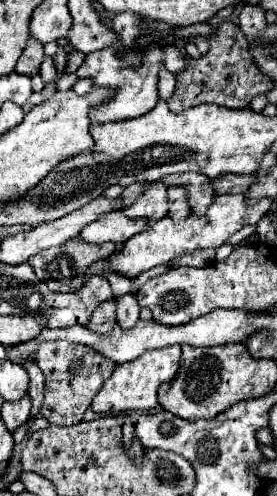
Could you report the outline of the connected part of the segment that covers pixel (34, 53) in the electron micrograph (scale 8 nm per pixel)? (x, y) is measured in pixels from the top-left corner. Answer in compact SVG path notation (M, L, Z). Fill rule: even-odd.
M30 39L28 45L24 47L20 59L18 59L16 71L18 71L18 73L24 73L24 75L34 75L34 73L38 73L38 71L40 71L42 57L44 57L44 45L42 45L38 39Z

